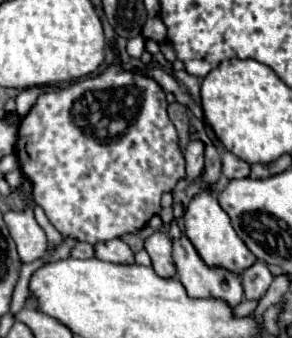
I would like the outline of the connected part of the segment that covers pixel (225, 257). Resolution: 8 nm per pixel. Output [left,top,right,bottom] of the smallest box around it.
[184,189,258,275]

